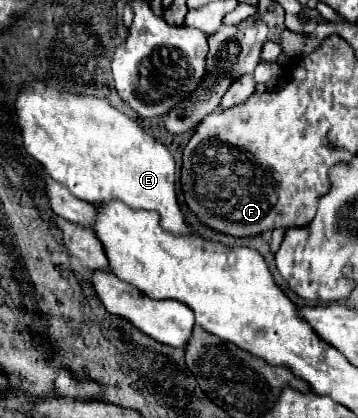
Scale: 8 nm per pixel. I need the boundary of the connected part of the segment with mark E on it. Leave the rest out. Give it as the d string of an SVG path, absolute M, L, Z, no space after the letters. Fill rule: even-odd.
M34 82L22 88L16 102L16 114L22 128L26 152L40 164L44 164L50 178L64 184L74 196L86 202L108 204L110 200L120 200L134 210L156 210L160 212L160 224L168 232L178 236L198 236L198 232L182 216L182 208L178 204L174 156L162 142L146 134L142 126L110 106L108 100L96 96L78 96Z

